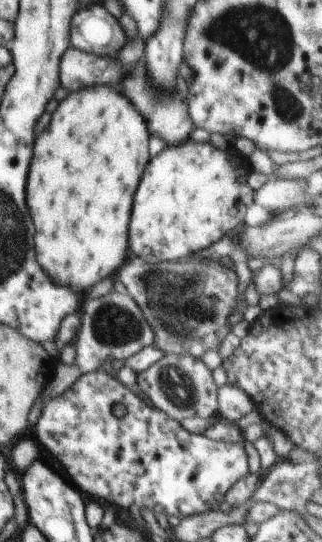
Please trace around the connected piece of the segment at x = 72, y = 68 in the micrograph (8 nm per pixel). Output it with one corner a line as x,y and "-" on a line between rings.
130,40
114,56
96,56
68,48
60,62
60,82
66,90
78,90
90,84
118,84
124,74
140,64
144,58
144,44
140,40

